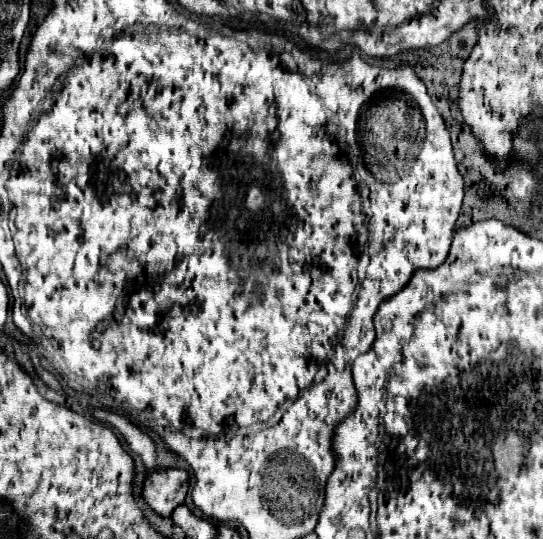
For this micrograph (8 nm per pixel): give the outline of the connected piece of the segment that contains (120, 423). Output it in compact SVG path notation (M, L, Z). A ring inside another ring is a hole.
M96 410L94 416L110 426L114 426L116 430L120 430L120 434L124 436L124 440L128 442L128 446L132 448L132 452L136 452L142 462L150 468L150 470L156 470L156 448L154 448L154 442L150 436L146 436L144 432L140 432L134 424L130 424L126 418L118 416L118 414L112 414L112 412L106 412L106 410Z

